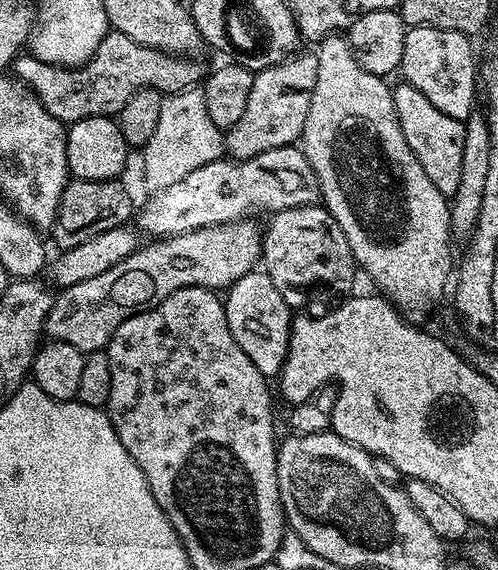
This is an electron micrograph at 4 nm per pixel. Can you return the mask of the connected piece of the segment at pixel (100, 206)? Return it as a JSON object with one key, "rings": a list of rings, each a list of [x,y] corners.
{"rings":[[[70,179],[65,185],[59,210],[55,214],[55,222],[51,229],[53,240],[58,249],[79,246],[87,242],[87,238],[95,238],[95,234],[103,234],[103,230],[115,230],[130,223],[135,207],[127,198],[127,192],[117,180],[91,182],[90,180]]]}

